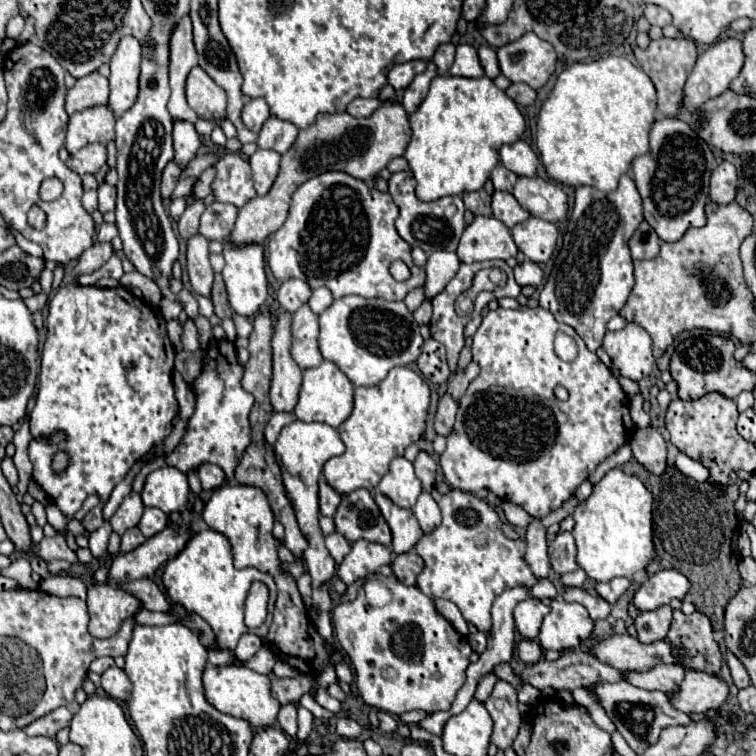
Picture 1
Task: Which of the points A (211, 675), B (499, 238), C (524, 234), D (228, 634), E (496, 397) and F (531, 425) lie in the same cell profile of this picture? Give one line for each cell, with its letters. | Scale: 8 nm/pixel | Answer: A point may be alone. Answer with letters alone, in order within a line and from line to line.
A
B
C
D
E F

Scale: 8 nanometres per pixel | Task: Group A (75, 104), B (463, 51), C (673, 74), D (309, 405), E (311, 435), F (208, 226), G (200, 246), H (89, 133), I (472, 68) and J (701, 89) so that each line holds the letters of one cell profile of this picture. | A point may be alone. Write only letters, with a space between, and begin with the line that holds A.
A
B I
C
D
E
F
G
H
J

